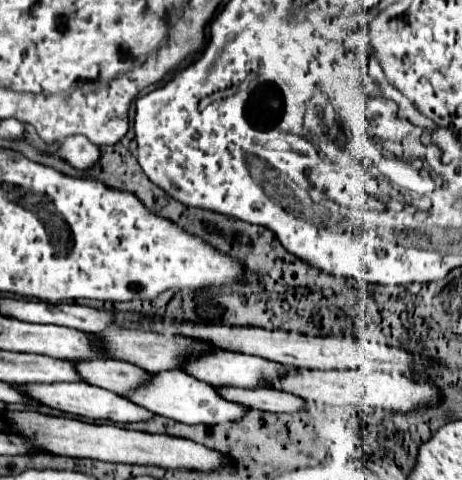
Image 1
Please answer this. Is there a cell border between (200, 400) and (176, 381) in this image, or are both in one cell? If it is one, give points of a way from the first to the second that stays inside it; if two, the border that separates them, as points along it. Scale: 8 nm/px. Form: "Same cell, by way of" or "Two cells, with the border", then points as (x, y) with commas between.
Same cell, by way of (188, 393)

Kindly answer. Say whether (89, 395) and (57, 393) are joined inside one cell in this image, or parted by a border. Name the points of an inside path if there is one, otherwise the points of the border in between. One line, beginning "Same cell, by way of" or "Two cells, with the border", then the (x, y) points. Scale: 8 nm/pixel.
Same cell, by way of (73, 391)

